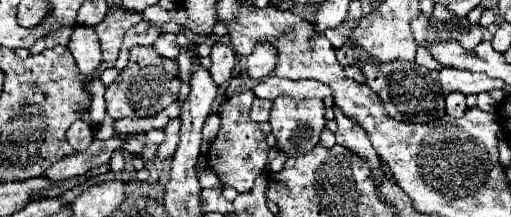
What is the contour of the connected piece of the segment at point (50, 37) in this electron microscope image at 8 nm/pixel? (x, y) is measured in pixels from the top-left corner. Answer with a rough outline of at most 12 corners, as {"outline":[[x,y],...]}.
{"outline":[[72,27],[40,37],[30,47],[30,55],[38,55],[44,49],[68,45]]}

